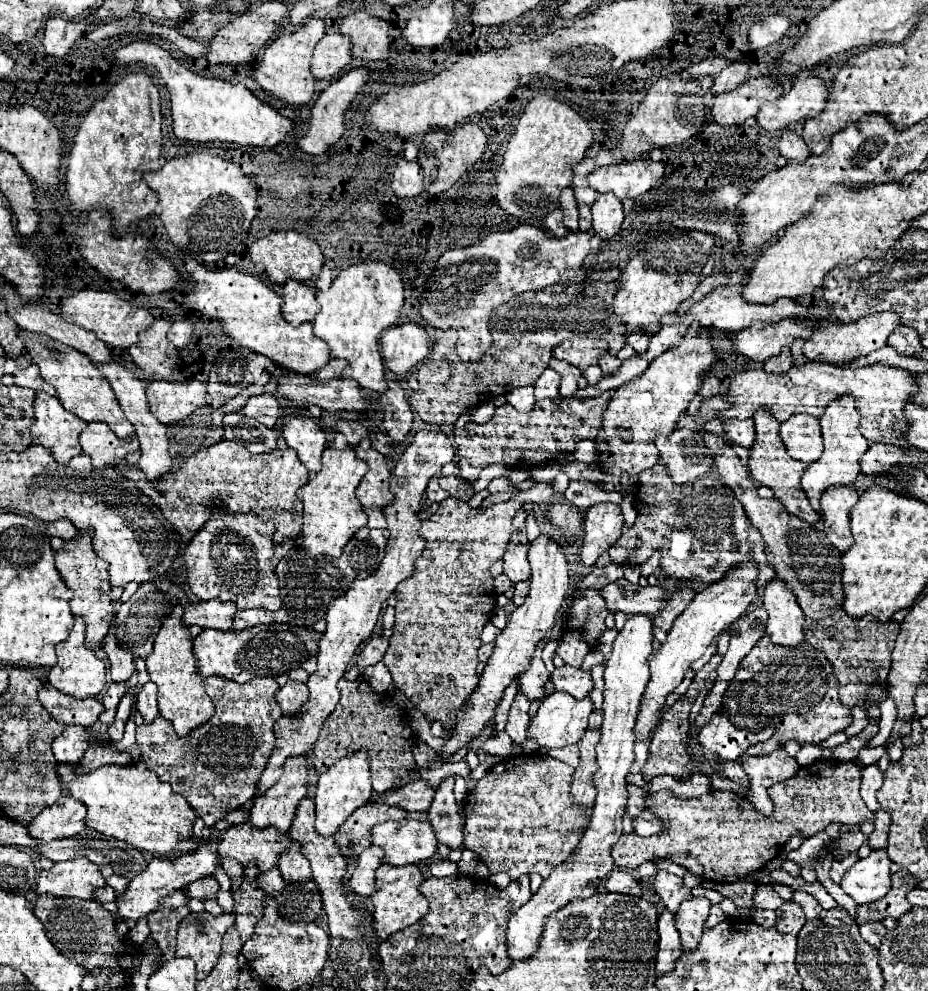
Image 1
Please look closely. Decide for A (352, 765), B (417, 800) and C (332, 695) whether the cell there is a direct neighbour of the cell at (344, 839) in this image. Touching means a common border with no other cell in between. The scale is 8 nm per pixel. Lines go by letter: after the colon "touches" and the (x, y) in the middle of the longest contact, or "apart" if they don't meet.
A: touches (349, 816)
B: touches (392, 805)
C: apart

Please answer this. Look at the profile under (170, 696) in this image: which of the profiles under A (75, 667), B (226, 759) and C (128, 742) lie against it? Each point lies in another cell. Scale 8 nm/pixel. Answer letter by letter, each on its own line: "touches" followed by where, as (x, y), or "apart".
A: apart
B: touches (198, 725)
C: apart

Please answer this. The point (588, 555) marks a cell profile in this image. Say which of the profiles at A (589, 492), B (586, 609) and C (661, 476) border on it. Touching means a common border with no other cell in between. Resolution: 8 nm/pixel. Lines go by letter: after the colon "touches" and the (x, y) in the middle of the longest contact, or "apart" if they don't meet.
A: touches (603, 501)
B: apart
C: touches (617, 538)

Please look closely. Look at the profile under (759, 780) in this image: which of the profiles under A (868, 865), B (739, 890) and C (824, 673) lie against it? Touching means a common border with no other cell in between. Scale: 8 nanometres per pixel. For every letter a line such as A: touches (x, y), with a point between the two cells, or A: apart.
A: apart
B: apart
C: touches (764, 753)

